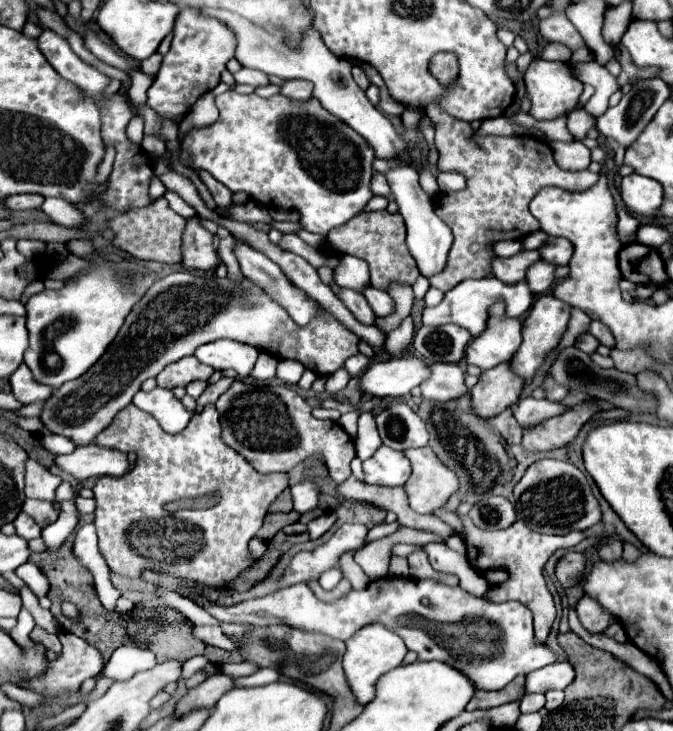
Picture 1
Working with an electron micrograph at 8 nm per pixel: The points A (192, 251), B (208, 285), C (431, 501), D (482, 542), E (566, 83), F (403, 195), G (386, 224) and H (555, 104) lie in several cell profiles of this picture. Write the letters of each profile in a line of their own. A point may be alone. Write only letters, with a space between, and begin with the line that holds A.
A
B
C
D
E H
F
G

